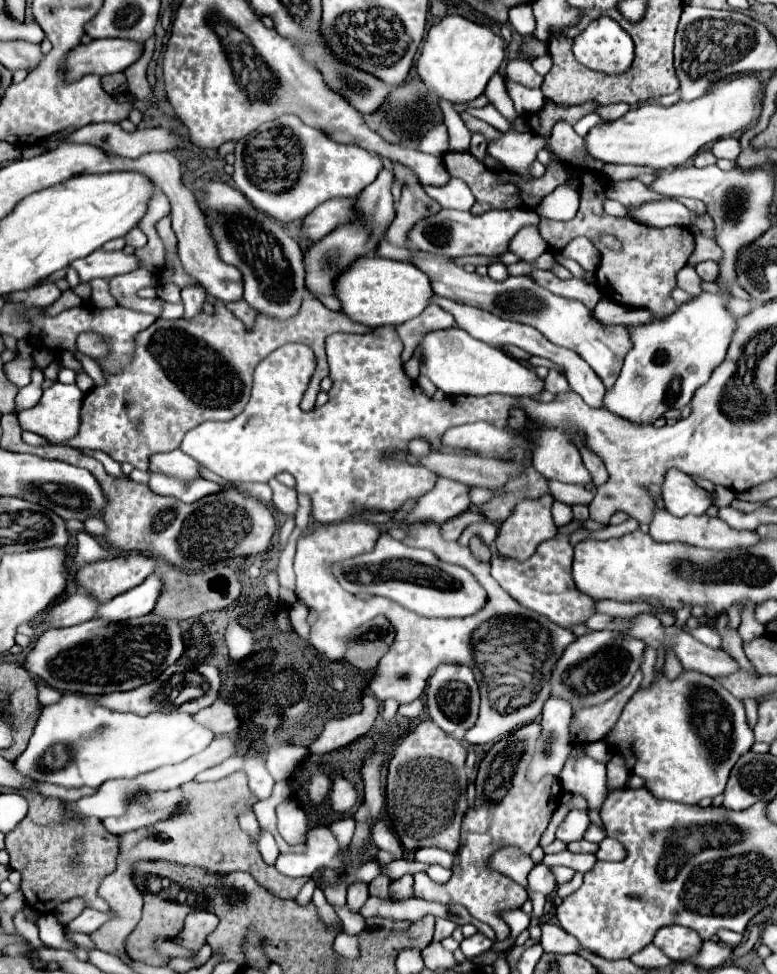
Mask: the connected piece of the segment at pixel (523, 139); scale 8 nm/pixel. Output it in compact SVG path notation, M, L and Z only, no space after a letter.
M505 132L495 140L487 142L487 152L497 158L507 170L515 172L517 176L521 176L523 180L531 180L531 164L537 158L537 152L541 148L545 148L545 138L543 136L535 136L533 132Z

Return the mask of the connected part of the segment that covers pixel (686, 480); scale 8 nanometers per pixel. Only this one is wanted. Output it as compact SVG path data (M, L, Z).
M671 468L665 474L665 480L661 484L661 498L665 508L673 516L685 516L685 514L705 514L711 506L711 496L707 490L699 488L685 472Z

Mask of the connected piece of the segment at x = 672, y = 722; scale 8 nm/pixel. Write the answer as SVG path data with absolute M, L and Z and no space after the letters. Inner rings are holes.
M661 670L655 672L655 680L647 688L641 688L633 694L633 698L625 704L617 724L601 742L605 742L611 750L617 748L617 754L625 760L627 770L635 776L641 776L645 780L645 788L653 792L653 796L665 800L672 800L672 796L691 796L690 804L698 804L699 800L717 796L725 790L731 768L741 754L751 750L755 738L751 726L747 724L743 702L737 700L715 678L697 670L683 670L675 680L669 680Z

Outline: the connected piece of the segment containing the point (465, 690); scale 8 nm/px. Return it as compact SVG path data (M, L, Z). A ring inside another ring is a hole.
M447 662L441 664L435 674L429 680L427 692L425 692L425 708L431 716L431 720L445 730L447 734L455 736L455 738L463 738L465 732L475 724L477 714L479 714L479 690L477 690L477 682L475 676L471 672L469 666L463 664L455 664L455 662Z

